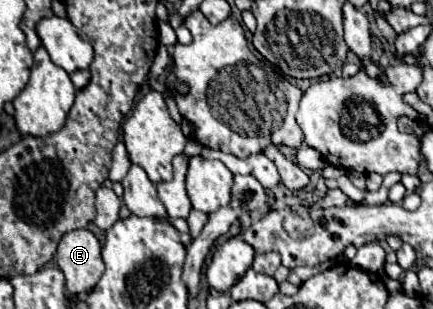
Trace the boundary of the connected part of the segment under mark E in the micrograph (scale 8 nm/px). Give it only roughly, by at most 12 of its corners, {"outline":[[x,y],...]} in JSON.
{"outline":[[88,229],[62,235],[56,261],[68,293],[90,291],[104,273]]}

